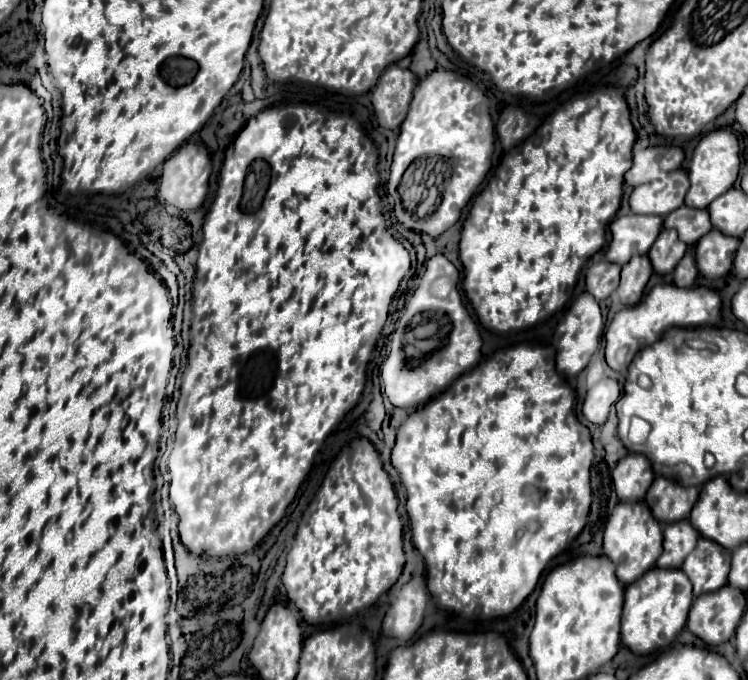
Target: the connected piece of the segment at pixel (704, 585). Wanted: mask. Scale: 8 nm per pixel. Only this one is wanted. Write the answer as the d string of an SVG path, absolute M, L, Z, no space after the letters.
M699 539L697 547L683 561L683 571L693 583L693 595L711 593L727 583L731 555L709 539Z

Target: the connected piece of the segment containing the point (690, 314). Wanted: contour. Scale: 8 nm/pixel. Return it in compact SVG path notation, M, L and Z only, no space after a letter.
M655 285L641 303L633 307L621 309L605 331L605 357L607 365L619 373L625 373L633 355L645 347L661 339L661 335L671 327L701 327L713 325L719 321L721 299L719 293L707 287L691 287L689 291L681 291L671 285Z

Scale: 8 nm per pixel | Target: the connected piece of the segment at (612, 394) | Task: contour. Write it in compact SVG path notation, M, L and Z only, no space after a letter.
M603 379L587 391L583 401L583 415L587 421L595 425L603 425L607 421L609 409L619 399L619 385L615 379Z

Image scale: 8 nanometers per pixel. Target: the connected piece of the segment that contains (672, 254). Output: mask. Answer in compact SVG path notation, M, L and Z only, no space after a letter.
M663 229L657 243L653 243L653 251L649 251L649 261L653 265L653 271L657 275L671 273L687 253L687 249L689 247L677 237L677 231Z

